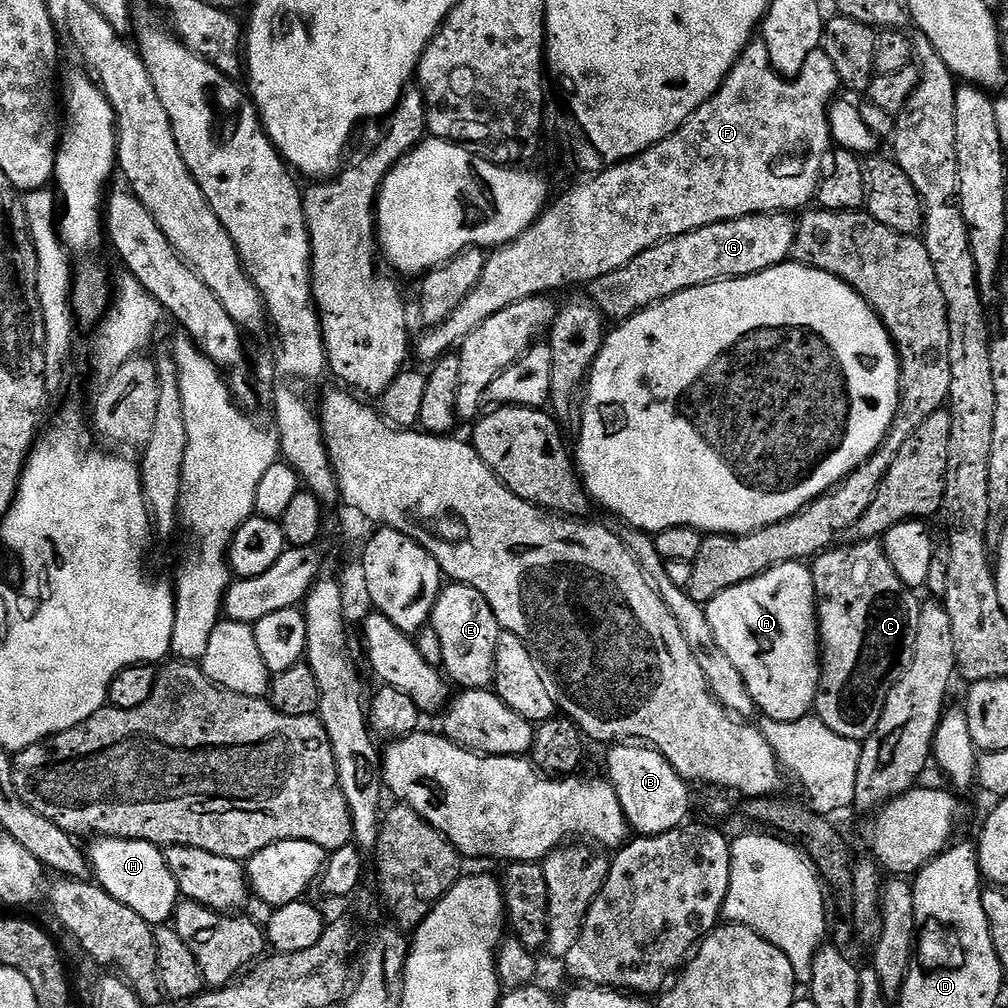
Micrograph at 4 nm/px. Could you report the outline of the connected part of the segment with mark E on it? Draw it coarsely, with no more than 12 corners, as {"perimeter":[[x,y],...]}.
{"perimeter":[[441,587],[430,627],[453,685],[493,683],[502,629],[478,590]]}

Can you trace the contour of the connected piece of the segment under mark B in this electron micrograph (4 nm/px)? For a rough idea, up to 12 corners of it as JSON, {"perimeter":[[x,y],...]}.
{"perimeter":[[640,742],[607,749],[628,827],[657,836],[689,819],[689,781]]}

